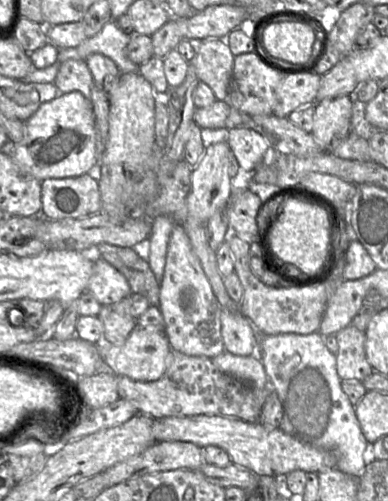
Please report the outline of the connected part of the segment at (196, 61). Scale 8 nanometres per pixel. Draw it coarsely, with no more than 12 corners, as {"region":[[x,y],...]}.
{"region":[[226,39],[196,43],[199,81],[228,100],[234,57]]}

